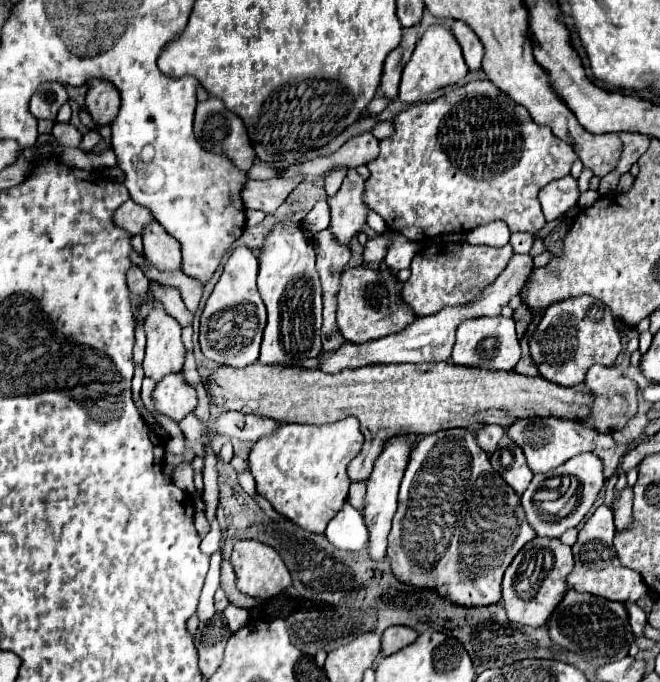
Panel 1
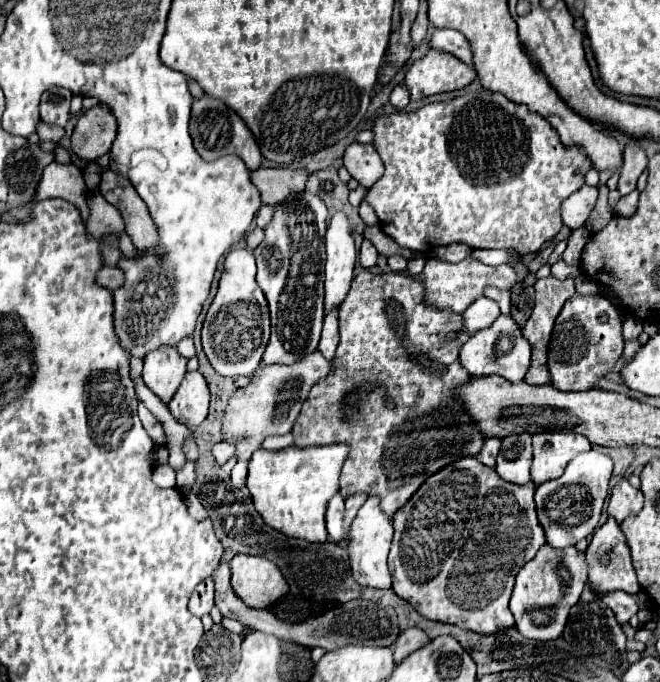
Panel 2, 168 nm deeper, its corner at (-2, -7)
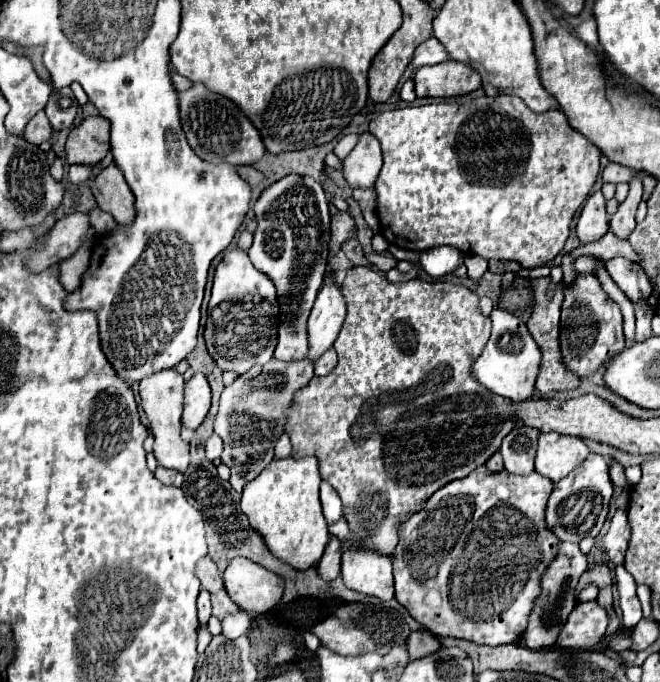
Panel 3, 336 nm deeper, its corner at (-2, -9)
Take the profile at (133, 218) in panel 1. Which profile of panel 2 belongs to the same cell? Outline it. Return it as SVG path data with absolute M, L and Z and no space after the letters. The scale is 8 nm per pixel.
M91 191L87 195L87 205L91 209L89 223L87 223L87 233L93 239L99 239L103 233L123 233L125 223L119 211L107 203L99 191Z

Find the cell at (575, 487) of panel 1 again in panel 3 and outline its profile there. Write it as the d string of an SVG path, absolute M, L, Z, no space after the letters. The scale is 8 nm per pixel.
M591 453L563 481L555 485L547 503L547 527L561 541L579 543L585 537L597 537L607 519L611 495L613 495L613 485L609 479L609 465L603 461L601 455Z

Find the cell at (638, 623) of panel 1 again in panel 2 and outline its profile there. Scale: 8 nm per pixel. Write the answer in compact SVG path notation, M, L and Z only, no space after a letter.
M615 591L615 593L603 595L601 599L605 601L607 607L611 607L611 609L615 611L615 615L617 615L617 619L619 619L621 625L623 625L623 623L629 623L629 619L631 619L633 615L637 615L637 611L639 611L639 605L637 605L635 597L627 595L627 593L623 593L623 591Z

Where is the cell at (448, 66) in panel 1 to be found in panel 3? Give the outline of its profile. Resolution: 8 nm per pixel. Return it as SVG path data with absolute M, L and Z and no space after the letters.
M453 59L417 69L413 81L417 97L459 97L481 87L479 73Z

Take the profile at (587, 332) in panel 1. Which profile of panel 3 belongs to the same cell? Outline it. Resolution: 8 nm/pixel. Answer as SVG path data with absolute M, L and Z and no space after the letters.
M577 273L573 285L563 283L563 305L561 305L561 353L565 365L579 377L587 377L597 371L599 365L609 361L615 353L625 347L623 337L623 315L621 309L591 273Z

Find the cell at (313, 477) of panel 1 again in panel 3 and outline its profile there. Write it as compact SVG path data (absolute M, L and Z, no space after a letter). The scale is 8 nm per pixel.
M273 459L259 477L255 477L245 489L241 499L241 511L247 515L249 525L263 537L265 545L275 557L287 561L293 569L311 569L321 561L321 555L329 543L327 521L319 503L319 461L307 459Z

